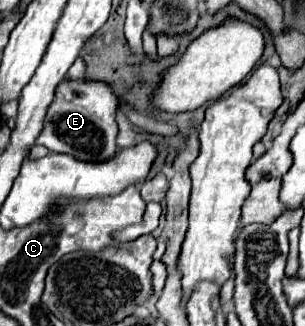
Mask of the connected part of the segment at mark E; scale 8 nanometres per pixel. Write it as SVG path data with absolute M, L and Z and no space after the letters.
M63 80L57 90L55 90L55 98L47 110L45 116L45 124L43 124L43 132L37 136L35 144L45 144L51 152L67 152L73 156L79 156L79 160L91 160L91 158L99 158L105 160L107 156L113 156L117 152L117 144L115 144L115 136L117 136L117 96L113 94L113 90L109 88L109 84L97 82L93 84L91 80Z

